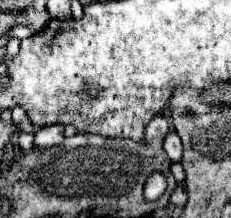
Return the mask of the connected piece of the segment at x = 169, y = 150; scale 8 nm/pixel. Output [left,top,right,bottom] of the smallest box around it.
[164,130,182,162]

